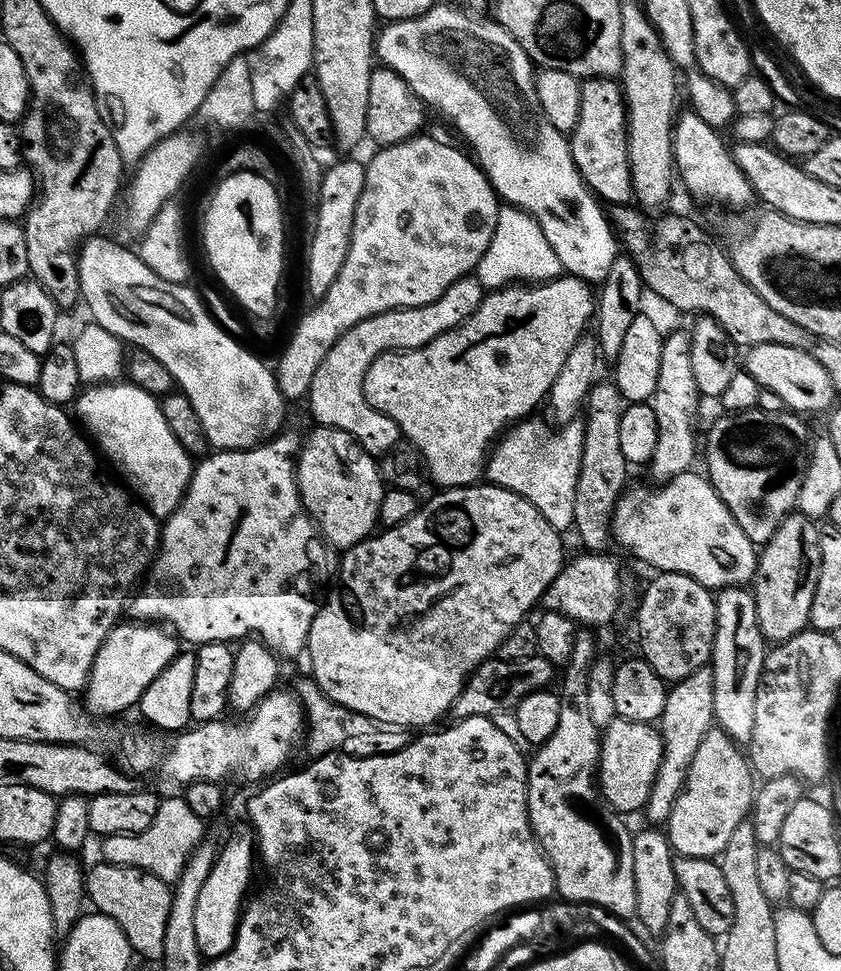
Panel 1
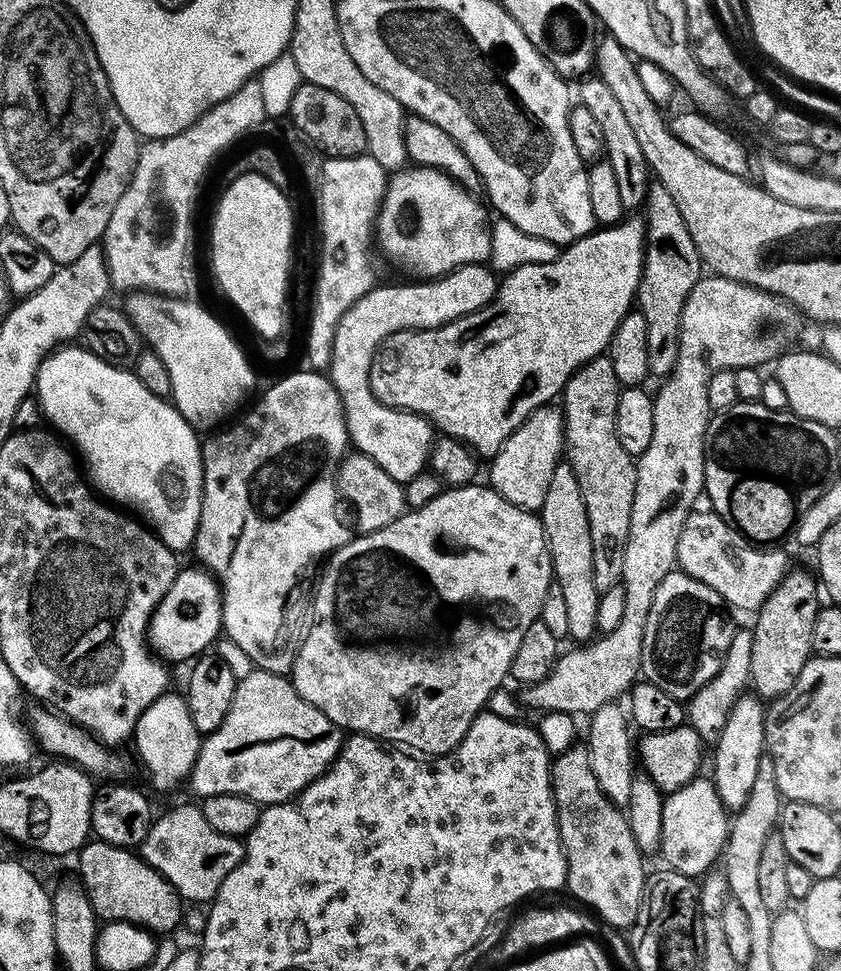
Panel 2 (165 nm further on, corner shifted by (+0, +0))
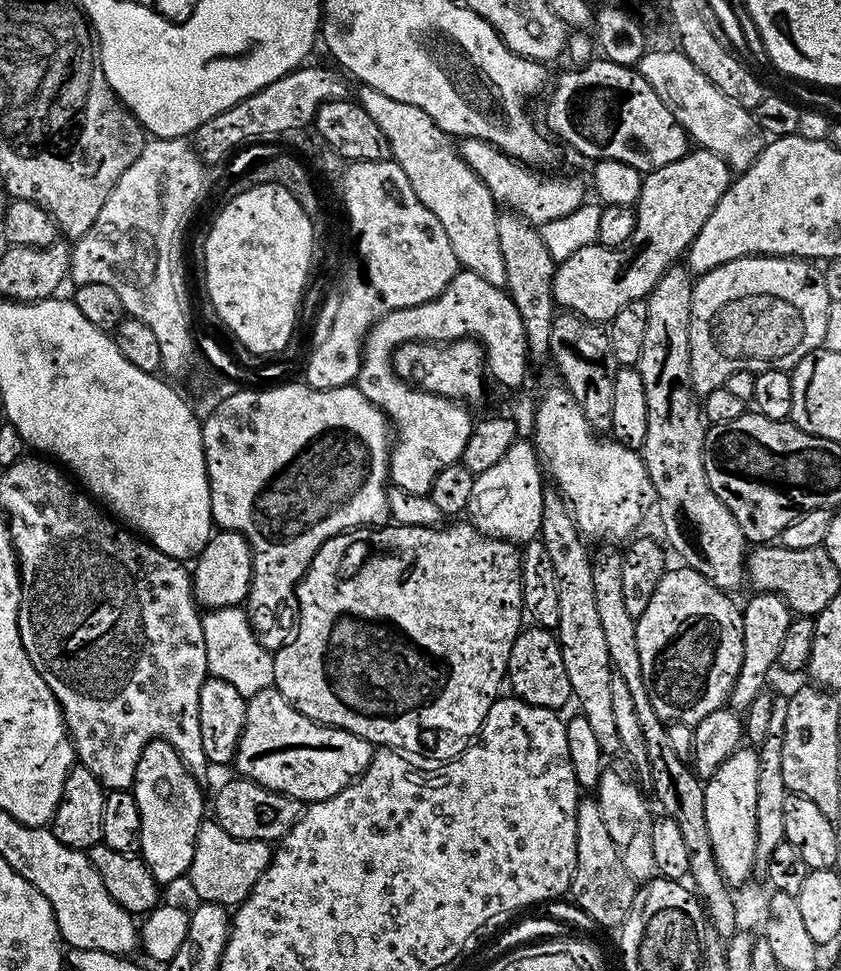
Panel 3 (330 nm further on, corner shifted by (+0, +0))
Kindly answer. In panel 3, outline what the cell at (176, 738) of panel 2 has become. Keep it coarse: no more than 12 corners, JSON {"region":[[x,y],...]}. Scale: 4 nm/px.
{"region":[[170,742],[142,750],[130,789],[138,852],[161,886],[187,877],[206,818]]}

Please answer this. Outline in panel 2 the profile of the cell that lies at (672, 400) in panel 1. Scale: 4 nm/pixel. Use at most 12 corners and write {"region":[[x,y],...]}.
{"region":[[701,275],[636,460],[614,630],[523,689],[591,717],[641,675],[654,594],[704,492],[706,386],[793,347],[788,300]]}

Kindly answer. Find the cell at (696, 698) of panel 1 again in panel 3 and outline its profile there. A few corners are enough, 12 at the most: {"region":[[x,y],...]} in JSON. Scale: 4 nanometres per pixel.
{"region":[[787,602],[743,605],[742,670],[728,704],[744,714],[765,691],[793,622]]}

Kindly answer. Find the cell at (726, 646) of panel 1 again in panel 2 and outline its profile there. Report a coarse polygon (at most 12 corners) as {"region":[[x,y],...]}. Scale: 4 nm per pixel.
{"region":[[734,702],[710,779],[728,810],[746,806],[764,747],[766,704]]}

